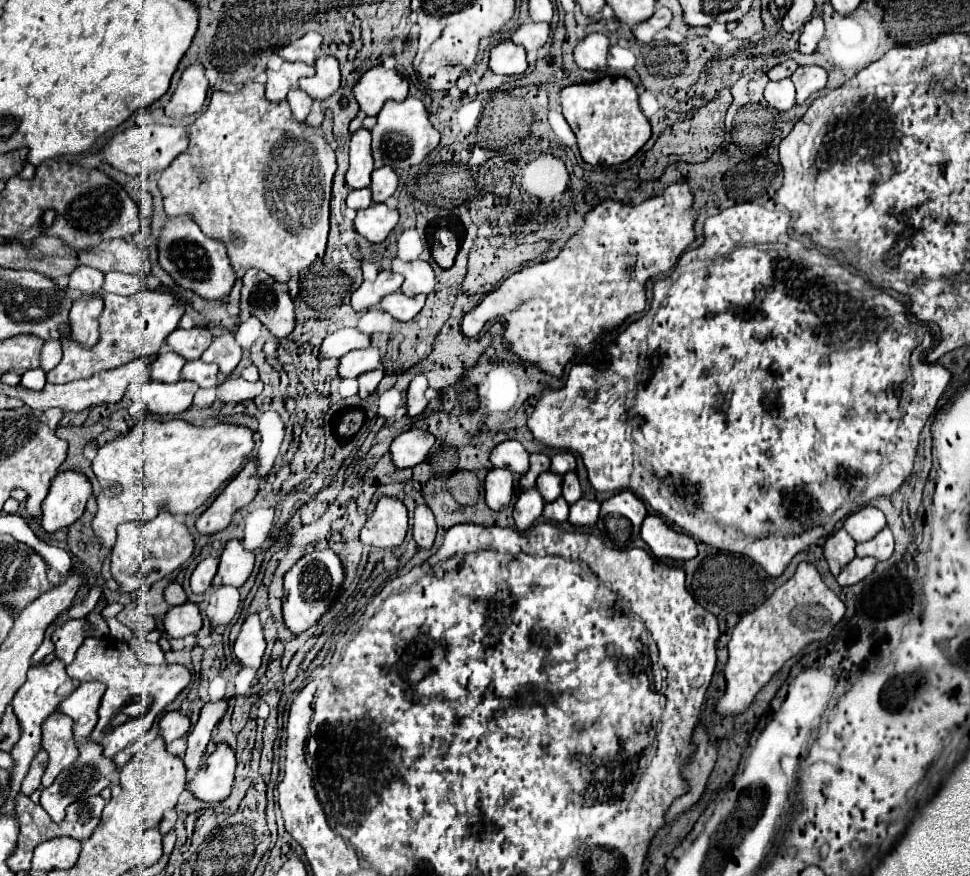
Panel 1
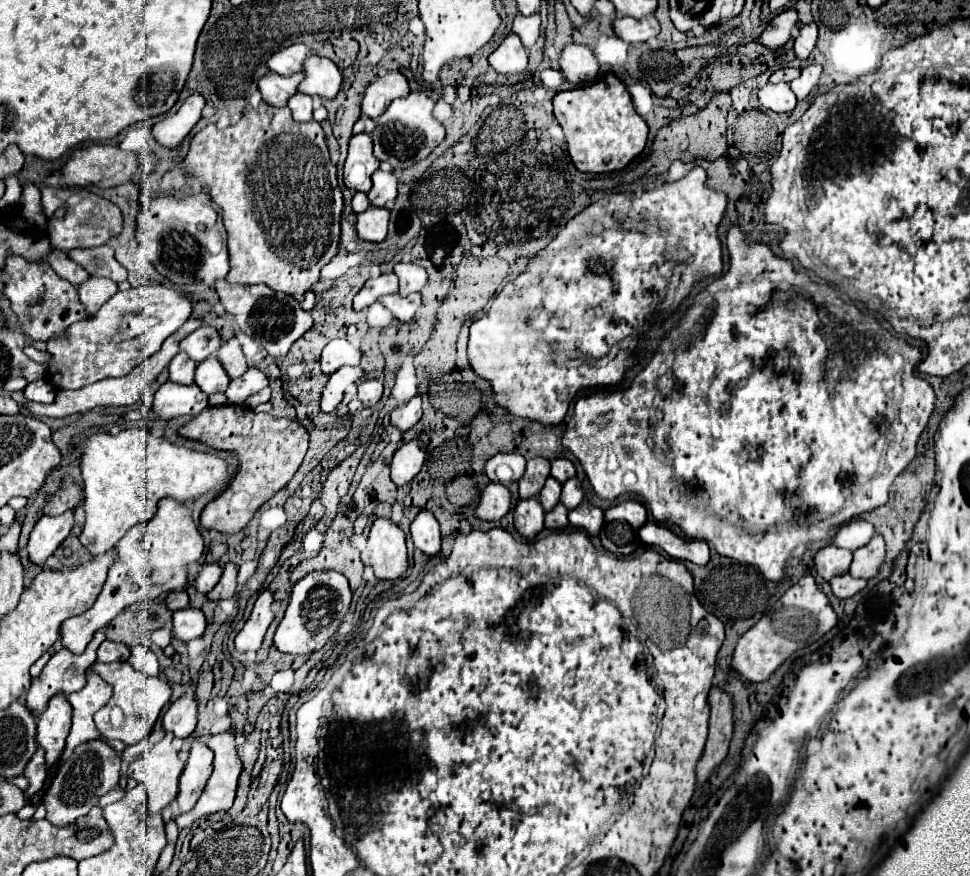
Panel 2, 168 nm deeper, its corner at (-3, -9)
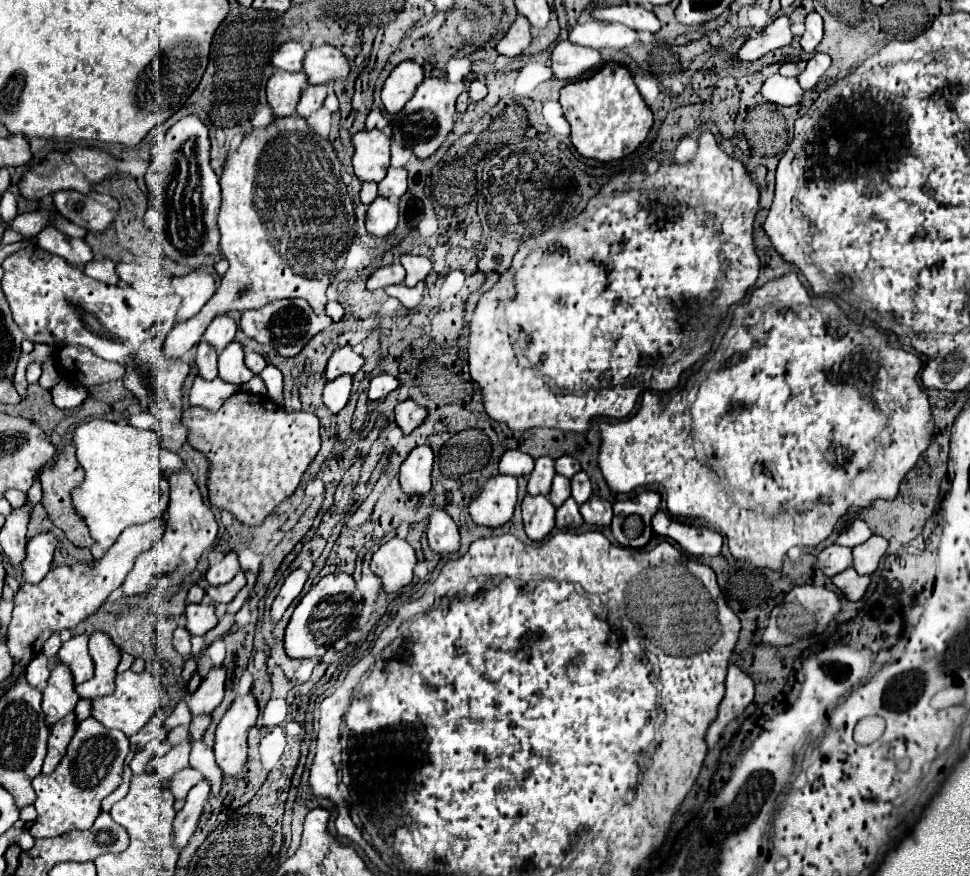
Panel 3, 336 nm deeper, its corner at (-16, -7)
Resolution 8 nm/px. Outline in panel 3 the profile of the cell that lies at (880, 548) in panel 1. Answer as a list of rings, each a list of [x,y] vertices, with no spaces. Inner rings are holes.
[[[872,536],[868,542],[856,546],[852,550],[854,554],[854,568],[858,574],[872,574],[878,570],[882,556],[888,550],[888,542],[882,536]]]

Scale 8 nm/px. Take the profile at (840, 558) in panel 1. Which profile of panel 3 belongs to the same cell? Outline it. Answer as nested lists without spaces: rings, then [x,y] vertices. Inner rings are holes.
[[[832,544],[818,554],[818,564],[820,564],[820,570],[832,578],[838,572],[852,566],[852,550],[838,546],[838,544]]]

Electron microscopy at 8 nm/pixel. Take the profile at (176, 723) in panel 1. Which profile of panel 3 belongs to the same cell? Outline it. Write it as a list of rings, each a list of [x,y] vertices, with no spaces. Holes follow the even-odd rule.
[[[222,666],[212,668],[210,674],[200,682],[198,690],[186,698],[192,718],[208,716],[214,712],[216,706],[220,706],[224,698],[224,680],[226,680],[226,670]]]

